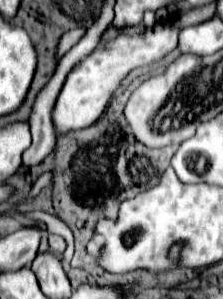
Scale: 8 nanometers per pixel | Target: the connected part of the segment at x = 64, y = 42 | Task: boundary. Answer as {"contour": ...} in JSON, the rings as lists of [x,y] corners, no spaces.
{"contour":[[[73,29],[73,31],[69,31],[69,33],[65,33],[63,37],[61,37],[61,43],[59,43],[59,47],[57,47],[57,59],[61,59],[77,41],[79,41],[79,37],[85,33],[85,29]]]}

